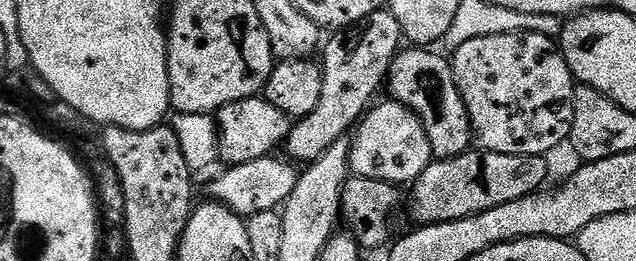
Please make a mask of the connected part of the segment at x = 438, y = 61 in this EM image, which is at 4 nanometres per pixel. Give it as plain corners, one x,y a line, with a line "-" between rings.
410,46
398,51
393,59
387,78
387,91
394,100
416,113
419,121
423,121
423,129
427,129
427,137
433,146
434,160
459,157
470,150
474,142
473,129
469,126
467,105
463,105
463,97
459,93
459,85
455,85
453,64
448,58
436,55
436,50

